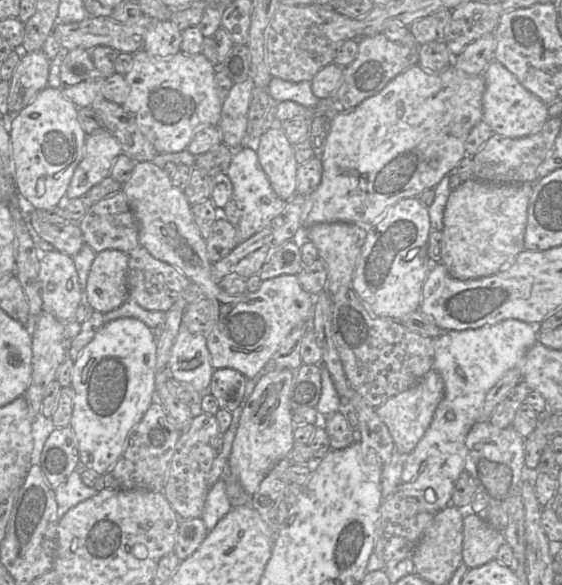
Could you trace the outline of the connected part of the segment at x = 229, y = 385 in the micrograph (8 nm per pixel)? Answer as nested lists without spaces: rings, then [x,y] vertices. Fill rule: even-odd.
[[[233,368],[214,369],[208,392],[211,393],[219,404],[233,412],[244,399],[247,378]]]

